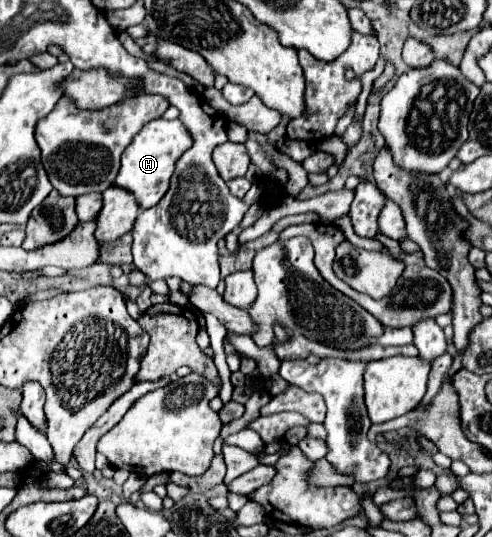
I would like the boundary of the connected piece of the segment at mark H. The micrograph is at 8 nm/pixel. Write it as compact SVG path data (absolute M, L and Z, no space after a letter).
M156 118L142 126L142 130L134 136L132 144L122 154L122 168L116 178L116 186L132 192L142 208L156 206L162 196L168 192L170 178L176 170L176 160L192 146L190 132L182 126L180 120L164 120Z

